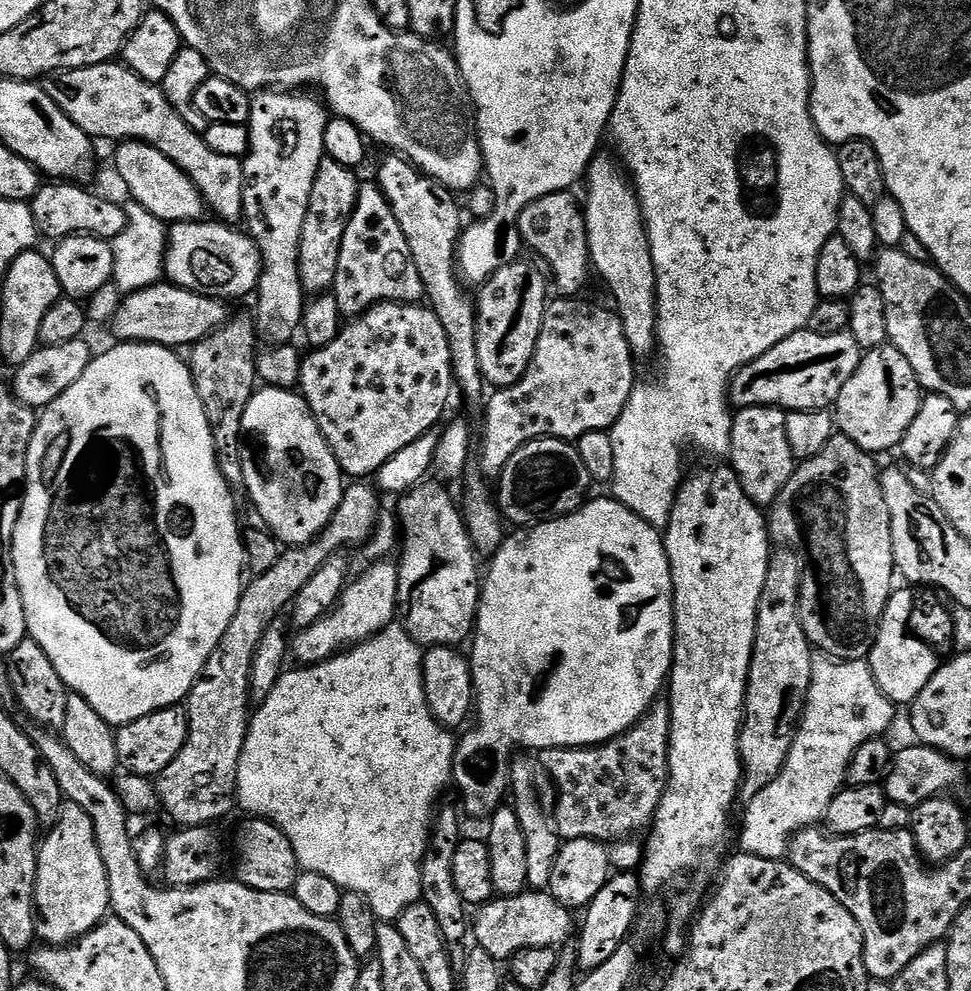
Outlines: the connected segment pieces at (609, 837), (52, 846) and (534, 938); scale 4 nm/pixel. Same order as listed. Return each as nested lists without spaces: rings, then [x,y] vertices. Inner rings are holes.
[[[657,702],[652,705],[651,708],[649,708],[648,712],[644,717],[642,717],[637,724],[634,725],[633,728],[628,729],[628,731],[624,732],[620,736],[615,736],[612,740],[607,740],[605,744],[594,744],[590,748],[546,748],[543,749],[539,753],[540,756],[540,764],[539,767],[542,769],[544,767],[544,772],[546,775],[548,775],[548,780],[550,783],[553,784],[554,787],[556,787],[556,816],[554,812],[554,823],[556,825],[556,832],[560,836],[561,841],[566,840],[573,840],[574,838],[590,838],[591,840],[599,840],[601,842],[616,842],[619,841],[621,838],[628,838],[631,834],[631,832],[636,832],[639,830],[639,828],[647,829],[649,825],[651,825],[652,819],[656,817],[656,808],[660,804],[660,799],[662,798],[662,794],[664,793],[664,786],[668,783],[668,743],[670,742],[670,714],[672,713],[671,707],[667,703],[664,702]]]
[[[68,804],[60,809],[60,816],[55,824],[51,825],[48,837],[43,837],[36,854],[36,910],[38,919],[36,921],[36,935],[45,945],[67,946],[76,943],[90,930],[94,930],[109,915],[110,905],[108,903],[108,879],[106,878],[106,866],[102,862],[102,854],[98,854],[96,835],[94,834],[94,822],[90,822],[90,814],[82,810],[77,804]]]
[[[525,890],[517,896],[501,896],[479,907],[474,916],[475,947],[486,950],[498,962],[511,961],[514,954],[527,948],[555,948],[567,945],[573,939],[573,913],[562,906],[547,890]]]

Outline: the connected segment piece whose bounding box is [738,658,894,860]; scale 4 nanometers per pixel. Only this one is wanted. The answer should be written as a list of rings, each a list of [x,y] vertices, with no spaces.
[[[816,658],[812,662],[812,684],[808,688],[808,702],[804,706],[804,715],[800,717],[800,726],[792,743],[790,754],[774,782],[766,786],[755,798],[747,801],[744,821],[739,821],[739,851],[749,852],[758,858],[784,860],[788,854],[788,841],[803,828],[821,823],[824,811],[832,799],[845,787],[848,778],[848,764],[854,758],[858,746],[871,740],[879,740],[884,731],[892,724],[894,705],[882,694],[867,659],[834,660]]]

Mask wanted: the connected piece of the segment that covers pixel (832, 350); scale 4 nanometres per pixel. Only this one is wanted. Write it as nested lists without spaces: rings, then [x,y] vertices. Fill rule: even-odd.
[[[810,331],[795,332],[790,338],[778,342],[766,354],[754,358],[746,366],[736,371],[732,383],[728,385],[728,399],[733,409],[753,408],[754,406],[766,406],[767,408],[782,408],[785,412],[797,412],[798,410],[828,410],[833,407],[846,382],[858,370],[862,349],[860,344],[852,337],[849,331],[838,334],[814,334]]]

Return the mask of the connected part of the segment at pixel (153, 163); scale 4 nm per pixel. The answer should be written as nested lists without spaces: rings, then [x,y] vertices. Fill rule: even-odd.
[[[125,140],[117,143],[115,148],[116,172],[121,182],[128,187],[127,195],[146,206],[154,218],[164,221],[168,226],[205,219],[206,205],[202,194],[194,182],[186,178],[184,171],[170,162],[166,154],[162,154],[162,150],[154,150],[154,146],[144,144],[141,140]]]

